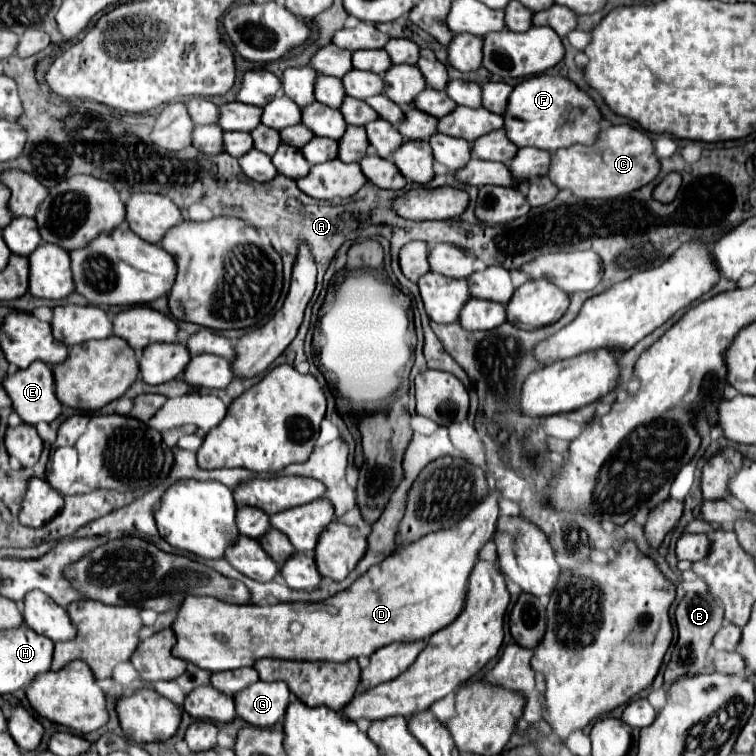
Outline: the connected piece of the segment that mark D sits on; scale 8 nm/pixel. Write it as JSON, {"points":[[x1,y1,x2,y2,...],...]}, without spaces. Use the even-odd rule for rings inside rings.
{"points":[[498,491,488,493,456,527,428,533,402,547,380,565,370,567,348,589,318,603,234,605,214,597,184,599,172,623,178,639,172,655,216,673,252,667,262,657,342,663,352,657,372,655,394,641,428,639,462,611,468,575,478,561,480,549,496,531,498,495],[294,621,302,625,302,631,290,631]]}

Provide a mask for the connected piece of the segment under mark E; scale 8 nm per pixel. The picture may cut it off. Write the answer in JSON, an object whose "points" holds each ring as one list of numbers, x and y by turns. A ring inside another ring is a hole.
{"points":[[32,363,30,367,26,367,26,371,18,369,14,375,6,375,2,379,2,385,4,385,8,397,12,399,12,409,28,425,36,425,40,421,50,423,62,411,62,405,60,405,60,401,56,399,56,393,54,393,54,375,52,375,50,365,46,365,46,363]]}

